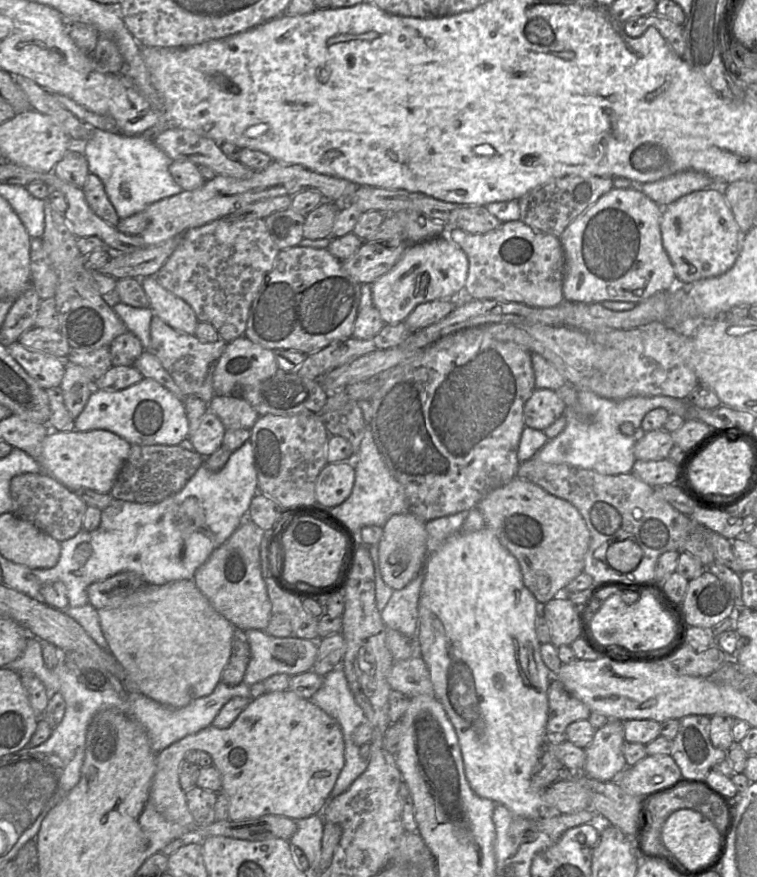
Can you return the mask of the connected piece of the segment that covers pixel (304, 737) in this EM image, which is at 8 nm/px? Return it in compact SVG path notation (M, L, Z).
M289 689L253 699L229 728L210 725L156 756L150 799L167 821L187 829L195 839L198 825L189 811L186 792L180 784L180 766L189 750L204 751L212 757L213 765L222 775L221 792L229 799L231 821L266 815L300 820L320 815L345 764L341 727L310 699L304 699Z

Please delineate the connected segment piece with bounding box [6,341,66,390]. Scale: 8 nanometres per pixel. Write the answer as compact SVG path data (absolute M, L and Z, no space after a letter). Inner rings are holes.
M18 341L6 349L41 388L60 386L66 369L65 360L28 349Z

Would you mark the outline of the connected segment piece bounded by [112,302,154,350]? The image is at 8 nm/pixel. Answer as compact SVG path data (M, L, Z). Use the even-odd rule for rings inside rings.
M119 302L112 307L117 316L125 324L128 331L132 332L146 350L150 345L150 326L154 316L151 308L135 308Z

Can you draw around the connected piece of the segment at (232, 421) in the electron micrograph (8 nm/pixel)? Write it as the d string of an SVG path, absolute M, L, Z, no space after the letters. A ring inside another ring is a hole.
M214 396L208 411L215 414L226 429L251 430L259 414L240 396Z

